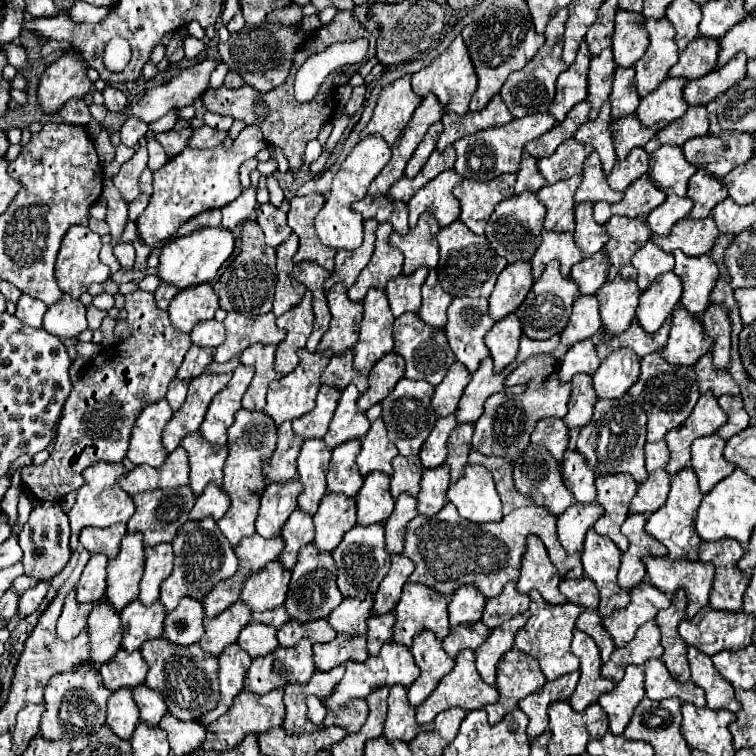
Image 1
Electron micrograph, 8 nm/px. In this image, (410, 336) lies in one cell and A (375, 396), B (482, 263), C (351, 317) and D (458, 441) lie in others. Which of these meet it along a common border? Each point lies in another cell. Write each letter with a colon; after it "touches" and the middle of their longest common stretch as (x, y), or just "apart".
A: touches (402, 359)
B: apart
C: apart
D: apart

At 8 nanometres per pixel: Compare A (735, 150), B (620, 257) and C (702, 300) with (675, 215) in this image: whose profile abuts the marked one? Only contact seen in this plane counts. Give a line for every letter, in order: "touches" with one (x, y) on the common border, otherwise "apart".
A: apart
B: touches (648, 226)
C: apart

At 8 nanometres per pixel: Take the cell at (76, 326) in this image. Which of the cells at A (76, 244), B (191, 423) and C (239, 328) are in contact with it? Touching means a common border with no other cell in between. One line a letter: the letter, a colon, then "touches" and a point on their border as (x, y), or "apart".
A: touches (70, 295)
B: apart
C: apart

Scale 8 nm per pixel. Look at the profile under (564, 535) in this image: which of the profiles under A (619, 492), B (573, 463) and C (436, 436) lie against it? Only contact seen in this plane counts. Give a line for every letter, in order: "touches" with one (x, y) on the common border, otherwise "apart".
A: touches (601, 515)
B: touches (584, 503)
C: apart

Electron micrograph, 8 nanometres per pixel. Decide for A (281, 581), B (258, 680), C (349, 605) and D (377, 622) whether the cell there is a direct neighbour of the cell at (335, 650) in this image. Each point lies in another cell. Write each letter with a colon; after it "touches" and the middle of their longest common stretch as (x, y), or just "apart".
A: apart
B: touches (313, 657)
C: touches (351, 635)
D: touches (366, 645)

